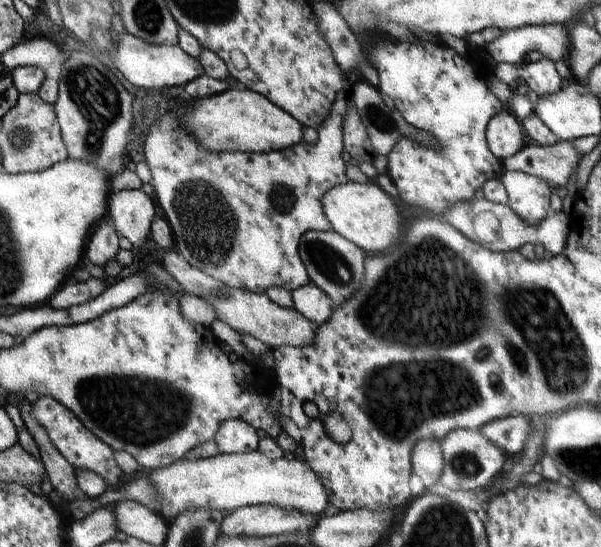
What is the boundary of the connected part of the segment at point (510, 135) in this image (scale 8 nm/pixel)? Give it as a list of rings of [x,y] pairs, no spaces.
[[[503,110],[487,123],[486,141],[500,161],[512,157],[524,147],[523,130],[513,112]]]

